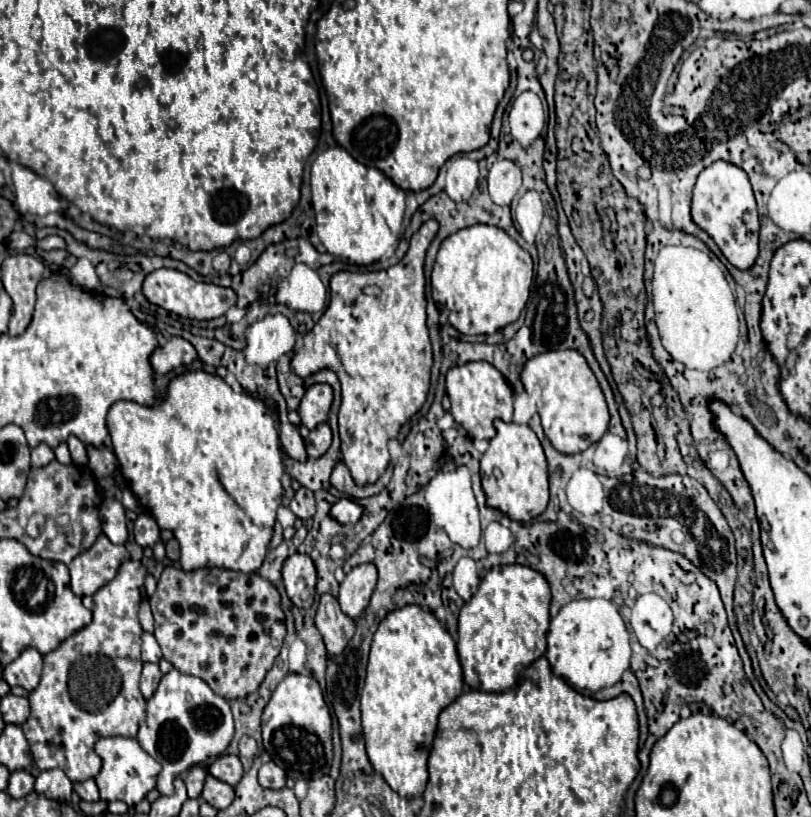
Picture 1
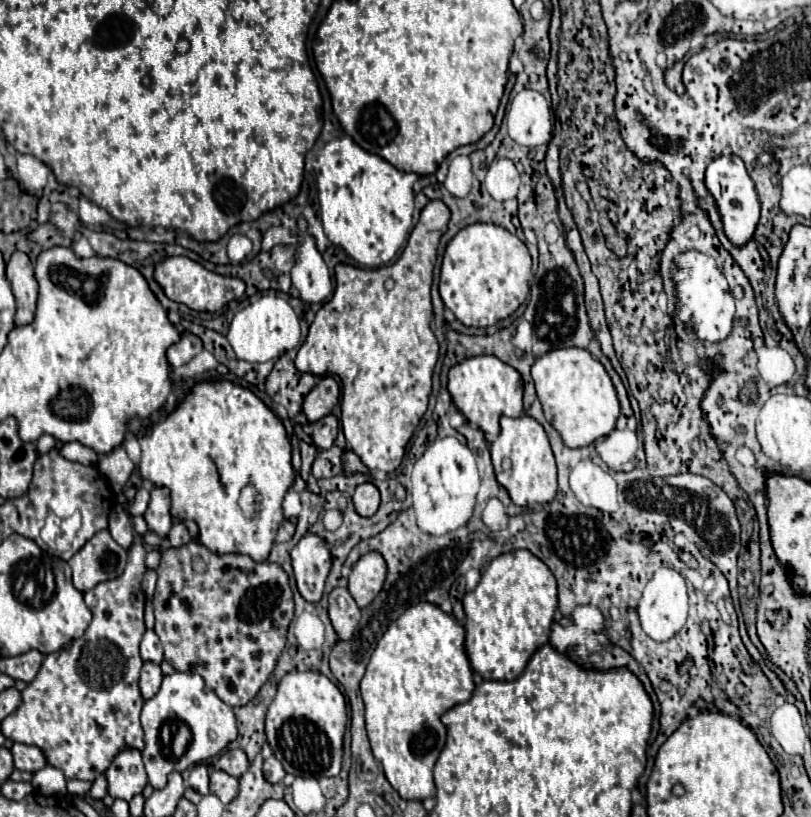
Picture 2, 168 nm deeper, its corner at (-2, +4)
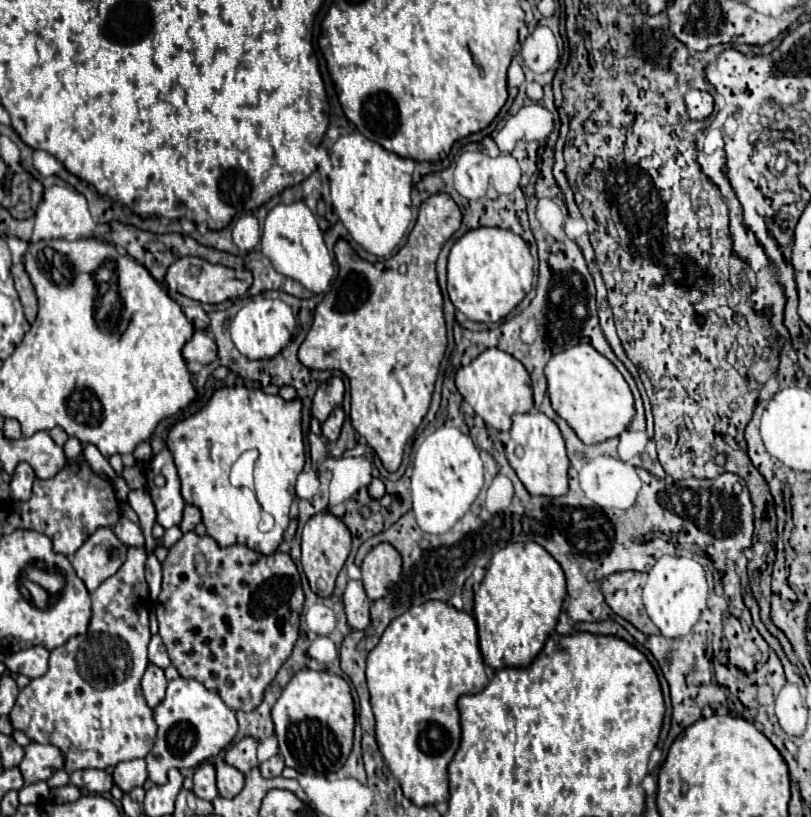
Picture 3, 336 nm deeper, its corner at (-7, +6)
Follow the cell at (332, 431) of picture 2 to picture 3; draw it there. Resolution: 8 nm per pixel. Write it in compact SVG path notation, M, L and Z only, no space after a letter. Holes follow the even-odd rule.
M337 407L337 409L333 409L333 413L329 415L329 419L321 425L323 437L325 437L329 443L337 441L339 431L341 431L341 425L343 425L343 419L345 419L345 413L343 413L341 407Z

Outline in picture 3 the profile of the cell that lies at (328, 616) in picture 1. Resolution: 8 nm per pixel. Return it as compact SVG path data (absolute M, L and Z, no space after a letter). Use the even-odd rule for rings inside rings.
M349 581L343 601L351 629L365 629L369 625L371 601L363 589L363 581Z

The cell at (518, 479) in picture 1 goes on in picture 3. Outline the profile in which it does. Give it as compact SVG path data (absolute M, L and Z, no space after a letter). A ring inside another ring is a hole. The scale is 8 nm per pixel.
M533 409L523 415L513 417L513 427L511 427L511 441L505 445L507 459L527 491L531 495L547 495L547 497L559 497L569 491L569 479L567 479L567 469L569 469L569 459L565 451L565 441L563 435L553 419L549 419L545 413Z

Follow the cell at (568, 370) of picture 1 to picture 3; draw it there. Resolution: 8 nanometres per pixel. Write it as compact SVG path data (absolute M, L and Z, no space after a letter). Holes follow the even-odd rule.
M575 345L563 353L557 353L547 363L545 375L547 375L547 385L549 385L547 391L551 397L553 409L573 427L573 431L585 445L595 445L595 443L619 437L635 417L635 399L633 399L633 393L631 393L629 385L625 383L623 375L607 357L603 357L591 345Z

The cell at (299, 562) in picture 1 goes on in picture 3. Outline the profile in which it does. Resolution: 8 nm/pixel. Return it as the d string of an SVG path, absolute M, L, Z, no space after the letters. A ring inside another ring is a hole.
M321 511L317 515L313 515L303 529L303 539L301 539L301 563L303 563L303 571L309 579L309 585L313 589L315 595L319 597L329 597L333 593L335 587L335 579L341 571L341 567L345 565L345 559L351 551L351 533L345 527L345 523L331 515L329 511Z

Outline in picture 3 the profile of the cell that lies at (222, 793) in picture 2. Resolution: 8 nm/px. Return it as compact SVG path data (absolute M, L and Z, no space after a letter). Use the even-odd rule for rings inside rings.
M221 759L215 763L215 769L217 769L217 789L219 789L219 795L227 797L227 799L239 795L241 789L243 789L243 773L237 771L235 767L227 765Z

